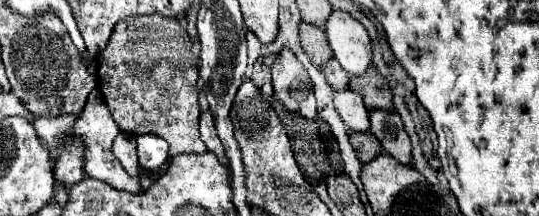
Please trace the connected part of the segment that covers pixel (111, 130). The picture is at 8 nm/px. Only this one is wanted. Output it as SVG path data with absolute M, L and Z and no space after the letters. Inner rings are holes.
M93 90L93 94L89 94L89 102L85 104L85 110L81 112L81 116L75 120L73 128L69 130L69 136L75 136L75 134L79 134L85 142L85 176L97 178L97 180L107 182L109 186L113 186L117 190L125 190L125 192L131 192L131 194L141 194L143 192L143 188L139 184L139 178L133 180L123 170L123 166L113 158L113 154L109 154L113 138L119 134L119 128L117 128L115 120L111 118L105 102L101 100L99 90Z

